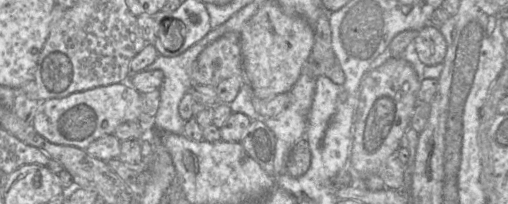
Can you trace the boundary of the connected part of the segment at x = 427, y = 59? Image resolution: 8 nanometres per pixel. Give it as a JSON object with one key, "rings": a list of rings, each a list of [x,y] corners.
{"rings":[[[429,24],[417,32],[414,39],[419,60],[426,66],[443,63],[447,44],[439,28]]]}

